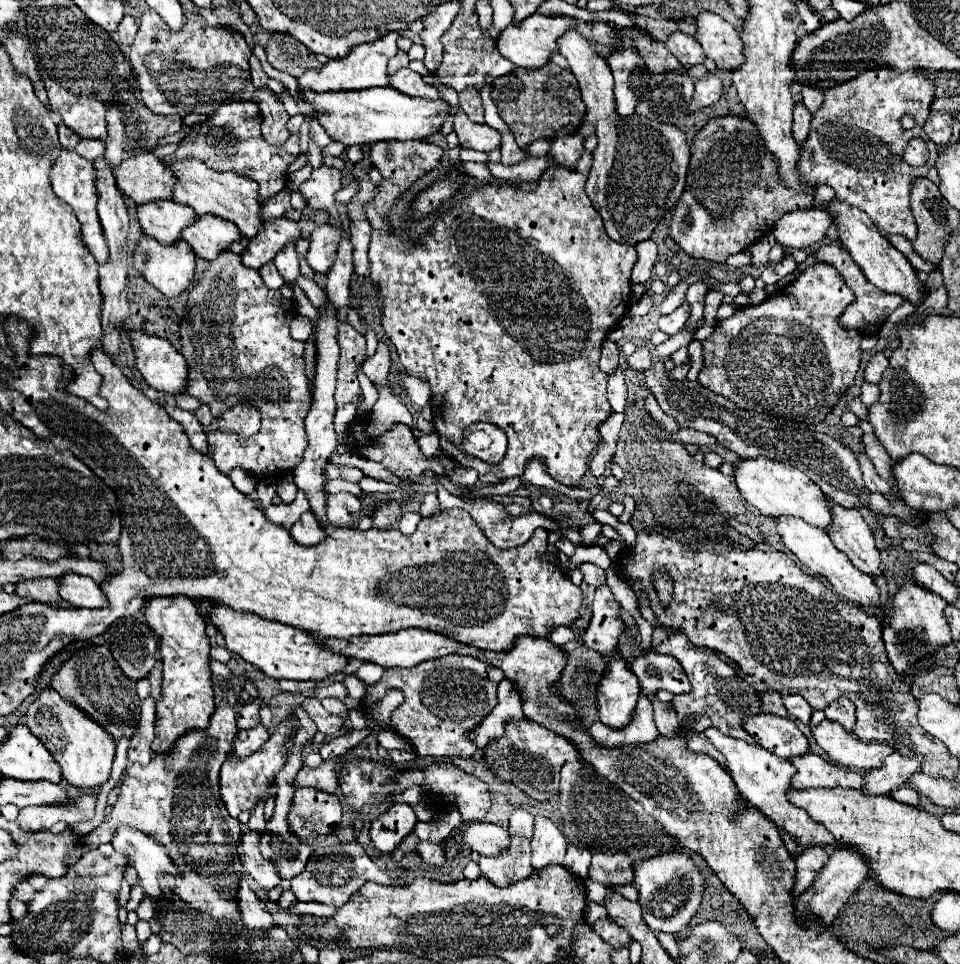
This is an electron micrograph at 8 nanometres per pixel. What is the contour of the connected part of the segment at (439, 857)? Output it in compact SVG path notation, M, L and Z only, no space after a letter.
M421 840L416 846L416 851L425 862L429 862L429 864L433 864L437 868L445 864L445 854L443 854L443 848L441 848L440 844L433 844L429 840Z

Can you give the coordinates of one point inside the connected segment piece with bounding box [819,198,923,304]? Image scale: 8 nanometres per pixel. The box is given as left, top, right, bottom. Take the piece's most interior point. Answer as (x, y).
(884, 266)

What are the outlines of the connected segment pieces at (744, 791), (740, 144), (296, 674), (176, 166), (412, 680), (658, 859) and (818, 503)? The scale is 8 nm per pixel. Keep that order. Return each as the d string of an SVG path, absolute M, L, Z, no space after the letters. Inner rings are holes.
M713 726L707 728L703 734L725 756L725 770L731 774L733 782L737 784L739 794L753 808L761 810L767 818L771 818L775 826L787 830L799 844L803 844L807 848L809 846L821 846L827 852L833 852L835 850L833 836L829 836L829 832L825 832L825 828L821 828L821 824L813 822L805 810L795 808L793 804L789 804L789 800L785 796L785 790L791 788L789 780L791 780L791 776L795 772L795 768L793 768L793 764L789 760L779 760L777 756L773 756L769 750L761 748L759 744L749 744L745 740L725 736L717 728L713 728Z
M713 118L695 138L687 184L671 220L671 238L691 258L723 264L727 256L747 250L755 240L761 240L767 232L771 232L775 220L779 220L783 214L805 208L809 208L809 196L789 192L789 188L781 188L781 184L777 184L777 176L773 176L773 160L769 160L769 152L765 152L765 146L761 140L757 140L757 128L753 128L747 118Z
M203 602L203 606L211 606L209 620L223 634L227 650L239 654L245 662L261 668L271 678L321 682L347 666L347 660L343 656L333 656L331 652L325 652L325 648L317 648L319 642L315 642L315 636L309 636L297 628L261 620L259 616L253 616L253 612L237 612L219 602Z
M163 156L161 162L173 172L173 176L177 178L177 184L173 188L173 200L175 202L183 202L183 204L189 204L197 216L203 216L203 214L215 214L215 216L221 216L225 220L231 220L233 224L237 224L237 228L241 230L243 236L255 236L257 234L257 228L261 228L261 216L259 216L259 196L257 196L257 182L245 178L245 176L239 176L235 172L215 172L215 170L207 170L207 166L201 162L201 160L195 160L195 158L183 158L179 160L177 156Z
M447 654L425 660L425 664L417 664L413 668L385 670L377 684L367 686L365 704L379 704L389 690L401 690L405 700L393 710L389 726L413 744L415 754L419 758L469 758L477 750L475 742L469 740L469 732L477 728L477 724L481 724L481 720L495 708L497 686L501 680L503 672L491 664L471 656Z
M681 848L679 852L655 856L649 860L639 862L633 868L635 874L635 888L639 892L639 904L643 910L643 920L653 932L681 932L689 926L691 918L695 916L701 894L703 894L703 874L691 860L691 854Z
M765 456L739 458L739 462L733 464L733 470L735 470L735 482L737 482L741 496L747 502L751 502L757 510L761 510L761 514L771 516L771 518L793 516L793 518L801 518L807 524L813 524L817 528L825 528L825 530L829 528L831 512L829 512L827 498L821 492L821 488L817 488L805 472L799 472L793 466L781 464L781 462L765 458Z

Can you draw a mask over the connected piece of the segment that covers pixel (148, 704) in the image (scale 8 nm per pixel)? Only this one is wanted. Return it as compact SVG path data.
M147 698L141 706L141 720L137 724L137 736L129 740L127 760L149 764L151 762L151 742L153 742L153 722L155 722L155 700Z

